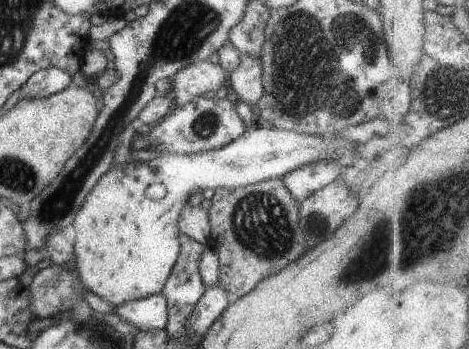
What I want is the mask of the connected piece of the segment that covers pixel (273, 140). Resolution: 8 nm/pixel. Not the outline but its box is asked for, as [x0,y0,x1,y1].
[71,125,356,307]

